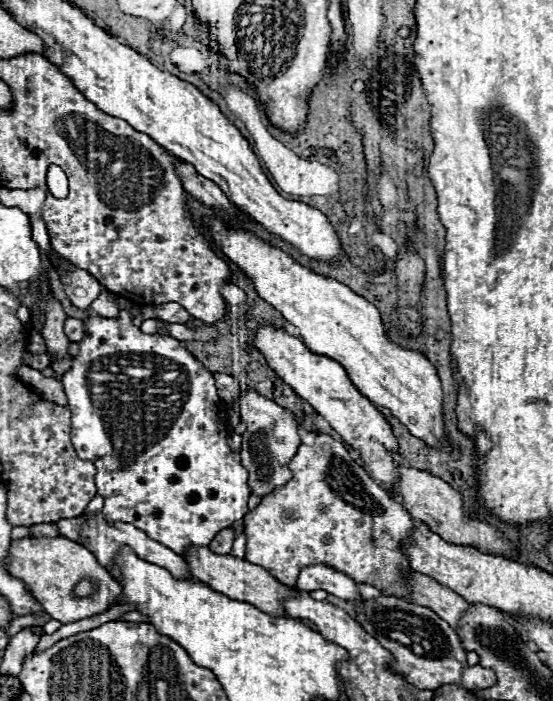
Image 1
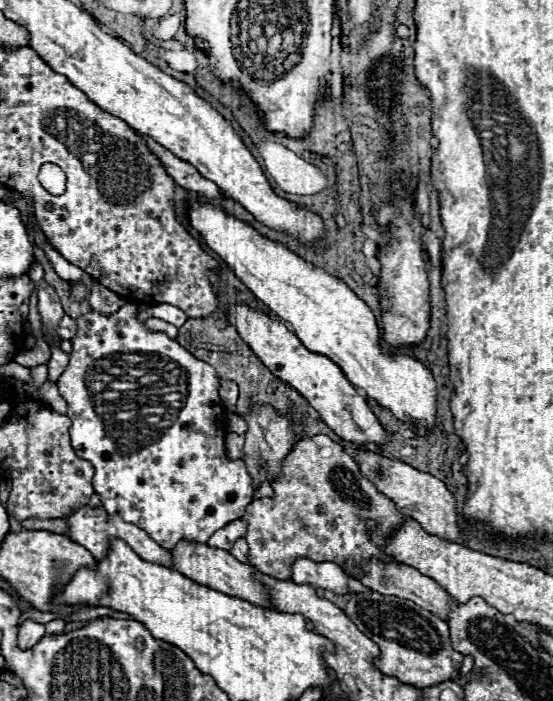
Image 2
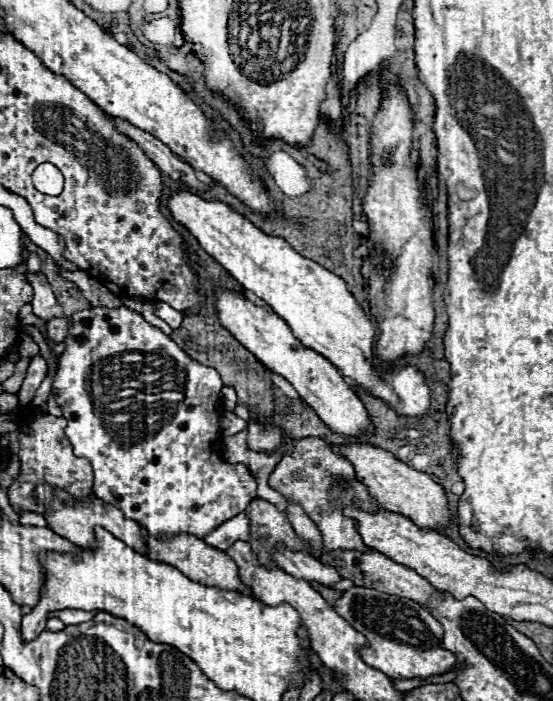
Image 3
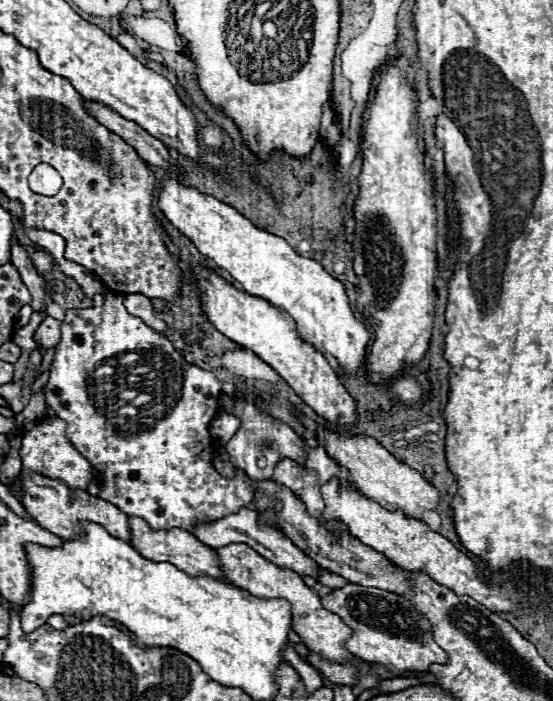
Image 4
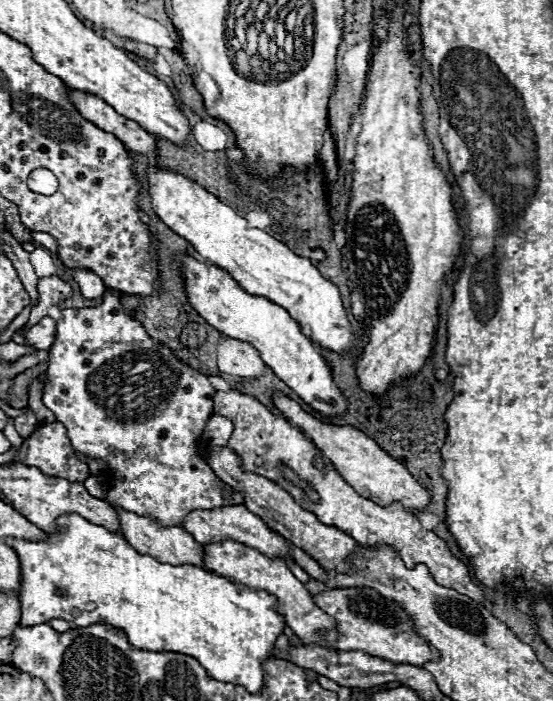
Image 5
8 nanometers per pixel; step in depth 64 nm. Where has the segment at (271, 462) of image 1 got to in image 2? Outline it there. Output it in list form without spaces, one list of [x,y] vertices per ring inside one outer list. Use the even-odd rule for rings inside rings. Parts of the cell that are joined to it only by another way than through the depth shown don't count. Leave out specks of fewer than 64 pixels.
[[[258,406],[252,408],[246,414],[248,430],[246,430],[246,446],[244,446],[244,462],[248,466],[248,472],[254,480],[254,486],[258,488],[262,482],[274,482],[280,474],[282,460],[288,456],[292,446],[296,444],[296,436],[290,428],[290,420],[286,416],[276,414],[272,406]]]

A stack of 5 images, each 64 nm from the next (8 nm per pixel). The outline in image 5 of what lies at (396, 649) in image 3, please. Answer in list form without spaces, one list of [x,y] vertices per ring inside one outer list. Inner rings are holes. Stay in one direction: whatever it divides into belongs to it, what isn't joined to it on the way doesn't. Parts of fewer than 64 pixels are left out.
[[[372,588],[324,590],[314,594],[312,600],[336,622],[334,630],[324,632],[324,640],[332,644],[336,650],[362,650],[370,656],[390,660],[394,664],[412,666],[422,666],[424,662],[438,658],[436,648],[428,646],[428,642],[412,630],[412,622],[404,614],[404,610],[398,604],[382,598]]]

